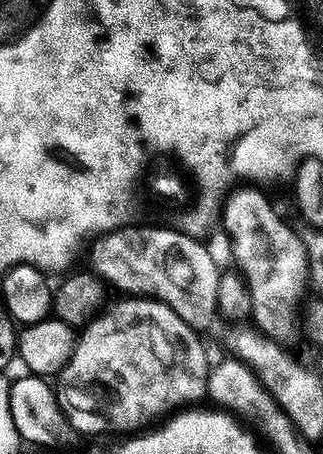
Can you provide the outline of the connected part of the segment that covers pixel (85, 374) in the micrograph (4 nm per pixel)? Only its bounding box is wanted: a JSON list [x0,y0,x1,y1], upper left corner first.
[55,299,211,433]

